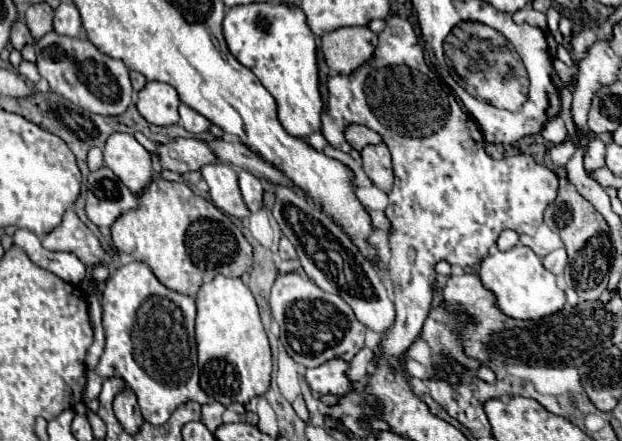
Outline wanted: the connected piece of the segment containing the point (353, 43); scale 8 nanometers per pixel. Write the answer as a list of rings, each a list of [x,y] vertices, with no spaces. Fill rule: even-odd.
[[[343,27],[321,39],[327,65],[341,75],[351,75],[365,61],[369,61],[375,47],[377,33],[369,27]]]

